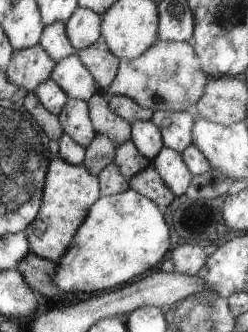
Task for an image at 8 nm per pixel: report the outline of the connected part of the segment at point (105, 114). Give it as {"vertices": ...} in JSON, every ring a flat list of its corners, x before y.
{"vertices":[[94,92,87,103,90,106,90,115,98,134,109,136,117,146,130,141,132,125,112,110,105,93]]}

